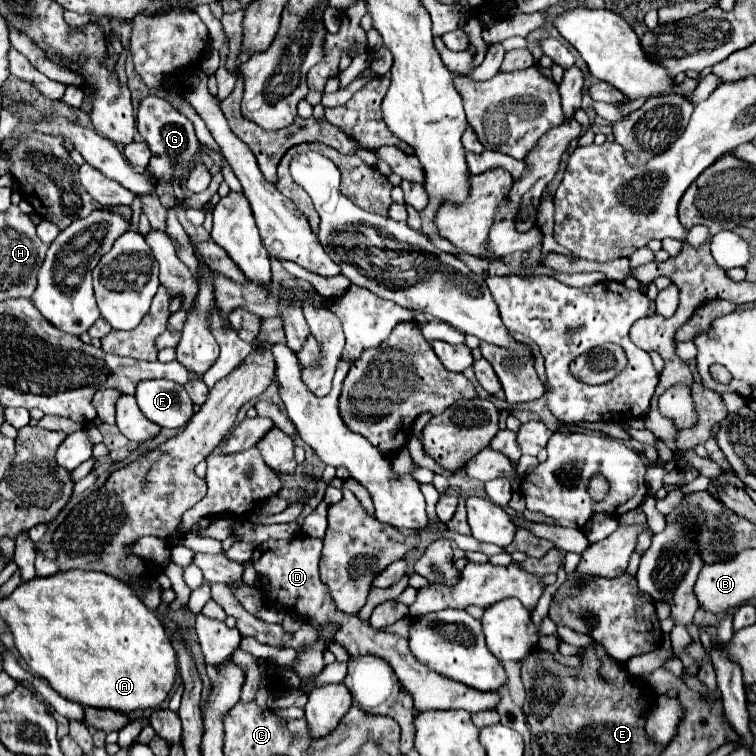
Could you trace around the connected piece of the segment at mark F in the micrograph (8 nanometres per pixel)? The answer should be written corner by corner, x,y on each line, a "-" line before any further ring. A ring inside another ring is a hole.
143,380
135,398
141,412
163,428
183,428
193,416
193,402
187,390
173,380

